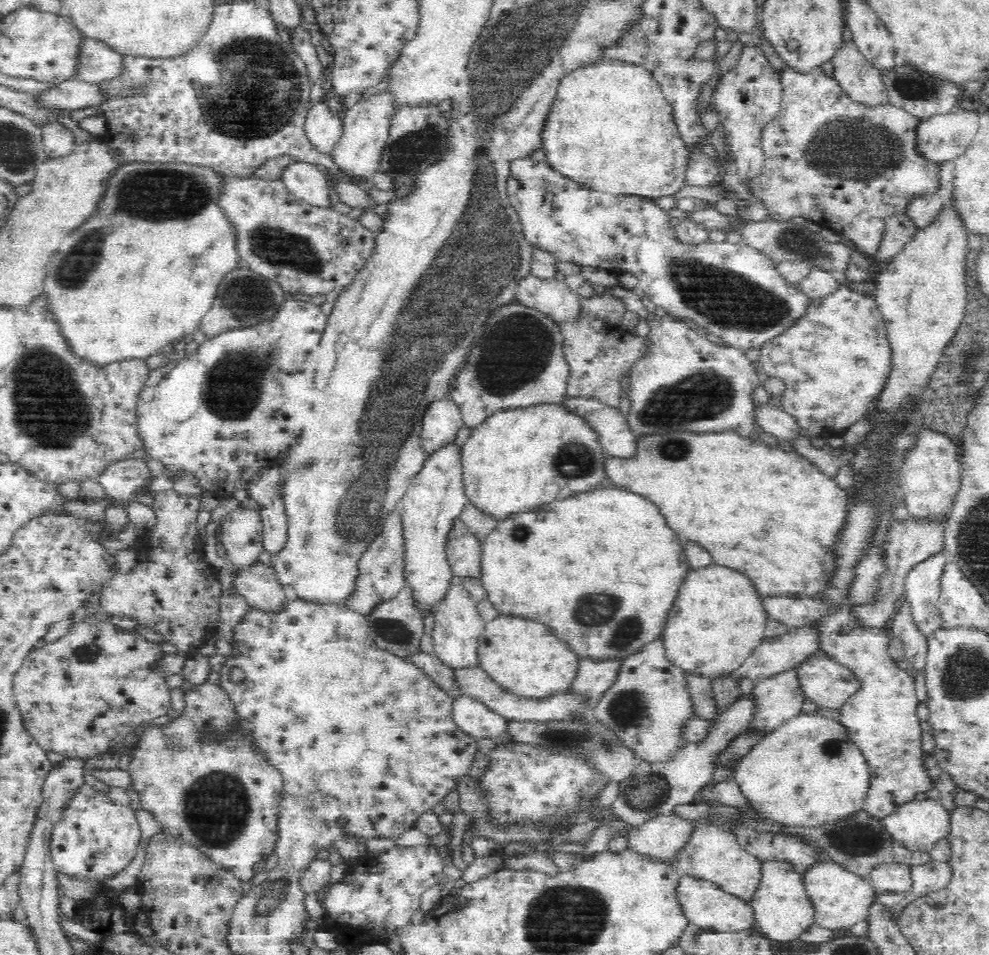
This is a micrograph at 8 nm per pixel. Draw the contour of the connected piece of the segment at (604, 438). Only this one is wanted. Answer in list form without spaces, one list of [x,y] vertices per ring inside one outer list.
[[[566,396],[562,402],[578,416],[584,417],[590,427],[598,433],[606,454],[622,460],[636,456],[638,438],[630,431],[627,417],[619,408],[584,397]]]

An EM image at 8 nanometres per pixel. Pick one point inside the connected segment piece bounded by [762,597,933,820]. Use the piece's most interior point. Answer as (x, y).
(880, 717)

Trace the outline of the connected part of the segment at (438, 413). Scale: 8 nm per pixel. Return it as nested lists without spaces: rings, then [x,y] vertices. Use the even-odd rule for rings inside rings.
[[[449,398],[430,403],[421,418],[423,451],[428,456],[453,444],[462,424],[459,408]]]

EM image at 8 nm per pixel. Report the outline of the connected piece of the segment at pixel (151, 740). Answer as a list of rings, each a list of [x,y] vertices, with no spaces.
[[[206,681],[204,684],[196,685],[194,690],[184,693],[184,699],[186,708],[182,712],[182,716],[178,716],[167,726],[144,727],[137,733],[138,740],[136,741],[136,748],[132,749],[133,754],[129,762],[130,769],[128,772],[132,778],[134,789],[138,792],[143,810],[150,811],[156,817],[156,820],[162,825],[162,832],[192,844],[215,863],[222,865],[227,871],[233,872],[238,879],[248,882],[254,876],[254,864],[266,860],[269,855],[275,852],[275,845],[278,842],[276,821],[282,792],[282,776],[275,766],[268,761],[264,750],[257,746],[257,741],[251,736],[251,733],[243,731],[236,706],[221,685]]]

